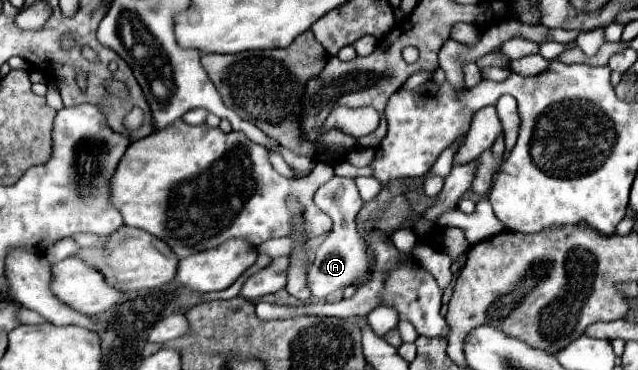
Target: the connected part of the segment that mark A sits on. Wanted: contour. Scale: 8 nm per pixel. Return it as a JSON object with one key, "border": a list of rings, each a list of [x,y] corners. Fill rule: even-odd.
{"border":[[[351,220],[351,222],[341,222],[339,226],[333,224],[331,232],[327,234],[327,238],[323,240],[323,244],[317,250],[317,256],[315,256],[313,264],[309,266],[307,280],[309,280],[309,288],[311,288],[313,296],[325,298],[325,296],[329,296],[331,292],[335,292],[339,288],[359,284],[369,274],[371,274],[369,246],[363,240],[363,236],[357,232],[355,220]],[[353,236],[355,236],[355,240],[353,240]]]}

